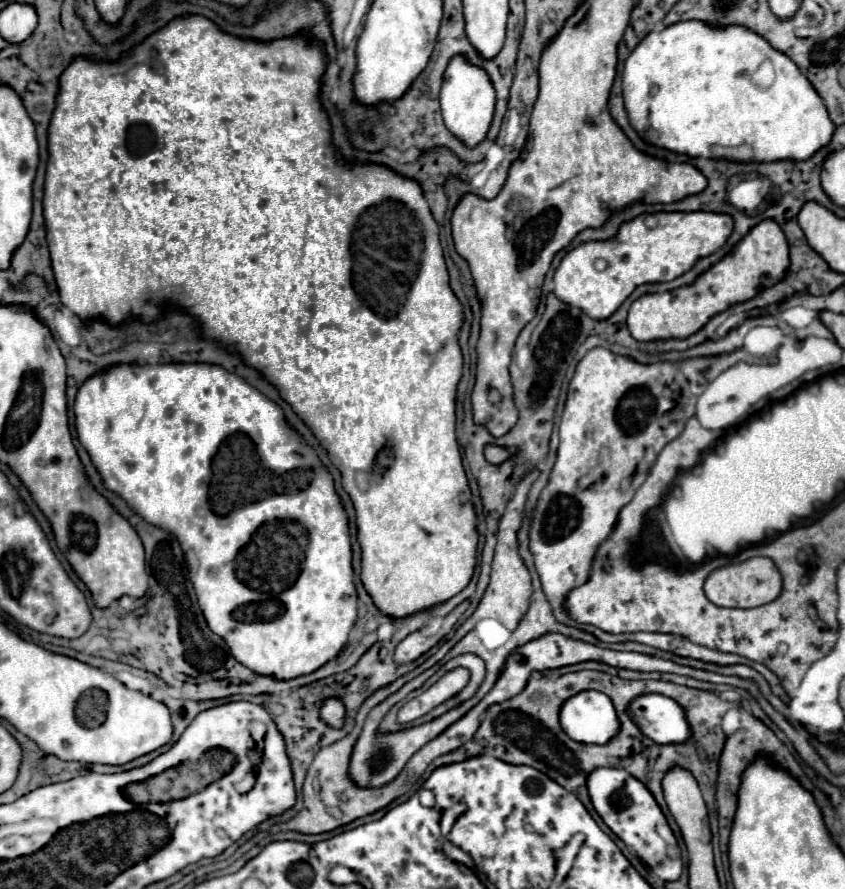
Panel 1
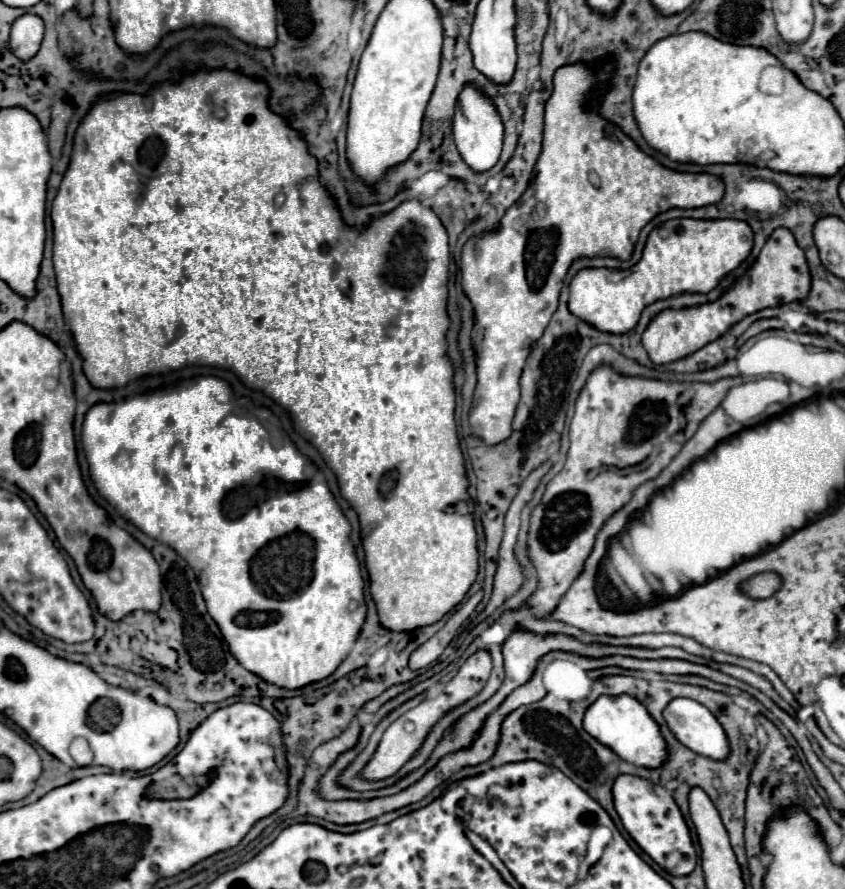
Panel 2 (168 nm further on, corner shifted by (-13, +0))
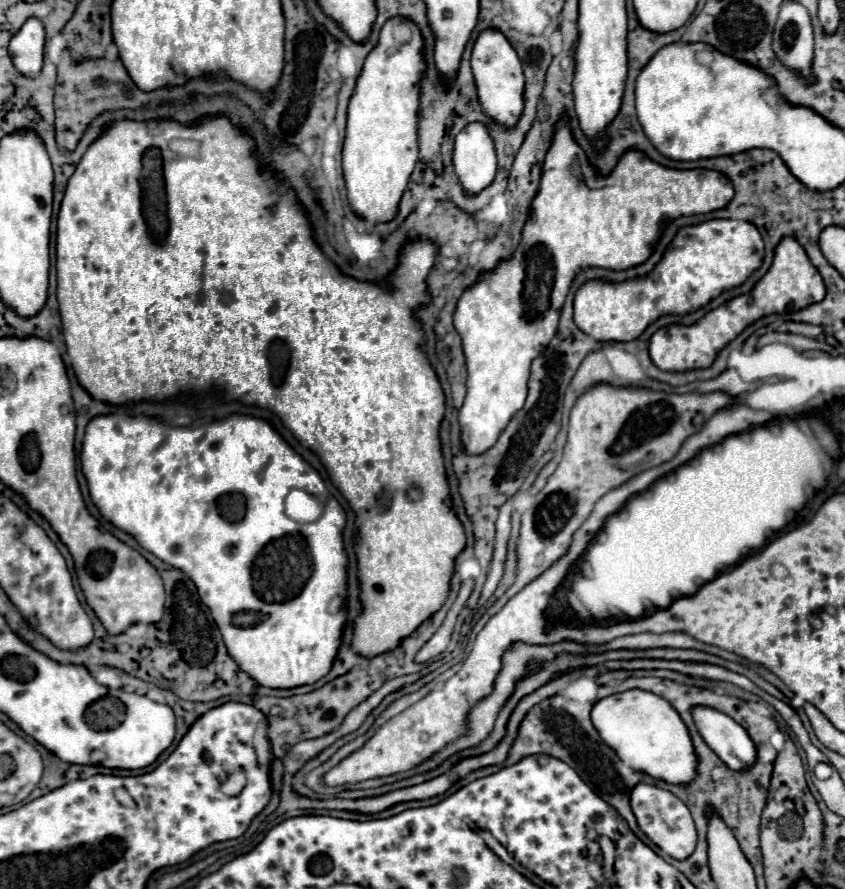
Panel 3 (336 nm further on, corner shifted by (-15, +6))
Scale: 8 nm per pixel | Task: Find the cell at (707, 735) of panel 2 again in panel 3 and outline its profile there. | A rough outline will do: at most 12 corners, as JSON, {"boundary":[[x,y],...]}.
{"boundary":[[698,705],[692,719],[730,767],[756,759],[748,733],[726,713]]}

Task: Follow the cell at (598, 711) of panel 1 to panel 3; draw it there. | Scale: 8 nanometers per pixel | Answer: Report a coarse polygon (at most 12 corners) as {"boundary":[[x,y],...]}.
{"boundary":[[642,689],[594,703],[592,723],[628,767],[696,777],[688,729]]}

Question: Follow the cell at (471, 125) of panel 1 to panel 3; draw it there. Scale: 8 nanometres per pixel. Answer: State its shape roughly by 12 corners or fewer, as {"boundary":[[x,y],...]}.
{"boundary":[[474,121],[456,135],[454,171],[466,193],[496,175],[496,147]]}

